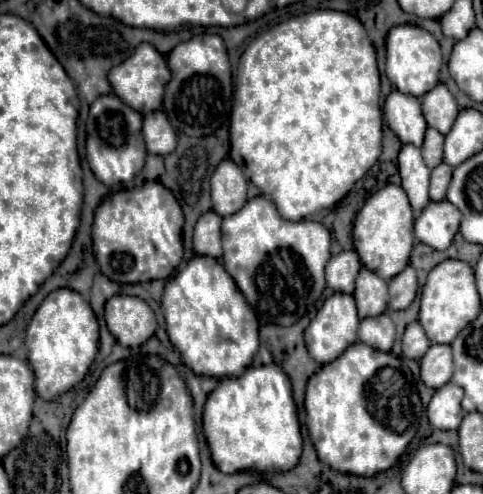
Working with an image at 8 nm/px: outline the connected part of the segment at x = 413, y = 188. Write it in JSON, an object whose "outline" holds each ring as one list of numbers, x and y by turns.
{"outline":[[405,144,399,152,399,174,401,174,401,186,407,192,411,206,415,214,427,206,429,200,429,174,431,170,425,166,421,148]]}

